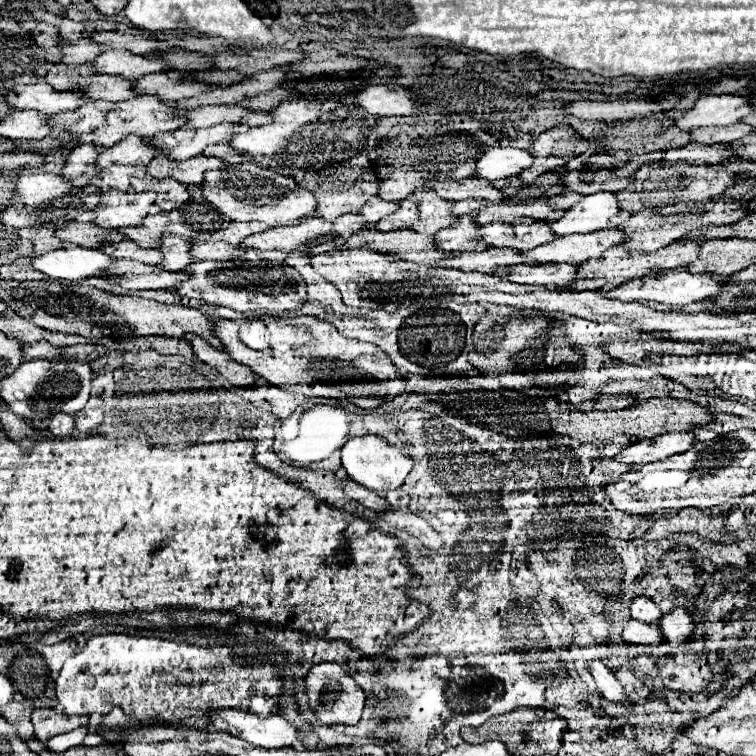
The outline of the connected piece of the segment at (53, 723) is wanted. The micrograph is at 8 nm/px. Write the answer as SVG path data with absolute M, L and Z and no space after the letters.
M36 708L32 712L32 724L34 724L34 736L40 742L46 742L58 734L70 732L78 726L84 726L90 718L88 716L62 716L56 714L52 708Z

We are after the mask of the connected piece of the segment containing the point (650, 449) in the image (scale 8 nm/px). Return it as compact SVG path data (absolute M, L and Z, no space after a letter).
M674 432L674 434L662 434L656 438L638 440L636 444L628 446L626 450L616 454L616 462L642 466L650 462L664 460L676 452L686 452L694 446L694 432Z

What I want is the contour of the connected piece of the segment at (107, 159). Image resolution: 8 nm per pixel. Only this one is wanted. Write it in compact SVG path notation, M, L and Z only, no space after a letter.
M128 136L126 140L120 140L118 144L102 150L98 154L98 168L106 170L114 164L130 164L130 166L140 166L140 164L150 164L158 150L152 146L146 146L140 136Z

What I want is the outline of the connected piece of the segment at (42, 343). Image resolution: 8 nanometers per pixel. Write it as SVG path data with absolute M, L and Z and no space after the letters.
M38 340L38 342L32 342L32 344L24 344L24 360L32 360L32 358L52 360L58 354L60 354L60 348L52 346L46 340Z

